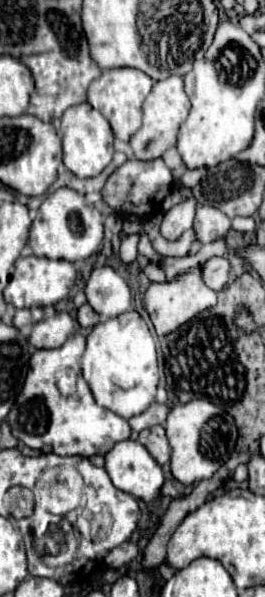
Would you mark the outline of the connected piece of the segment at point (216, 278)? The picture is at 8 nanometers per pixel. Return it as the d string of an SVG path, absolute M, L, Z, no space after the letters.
M211 257L205 265L201 265L201 277L209 289L221 291L229 277L229 261L223 257Z

